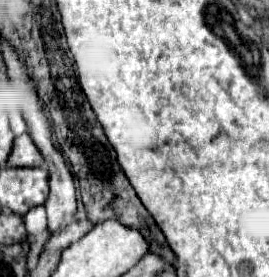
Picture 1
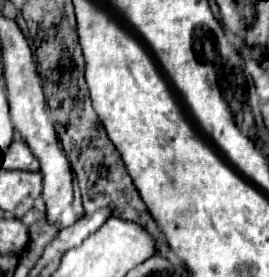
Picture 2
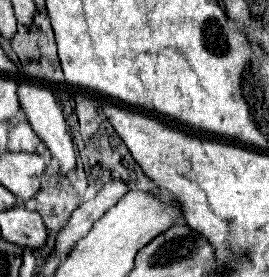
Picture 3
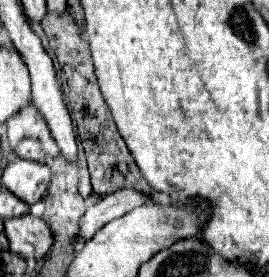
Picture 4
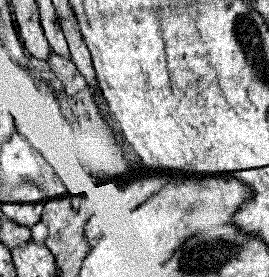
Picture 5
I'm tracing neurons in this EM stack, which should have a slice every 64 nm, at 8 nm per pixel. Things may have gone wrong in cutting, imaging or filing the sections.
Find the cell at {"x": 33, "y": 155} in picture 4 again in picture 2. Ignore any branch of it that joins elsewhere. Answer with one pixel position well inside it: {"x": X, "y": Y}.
{"x": 17, "y": 156}

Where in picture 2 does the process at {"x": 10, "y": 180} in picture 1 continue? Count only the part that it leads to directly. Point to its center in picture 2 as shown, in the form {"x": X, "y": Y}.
{"x": 15, "y": 192}

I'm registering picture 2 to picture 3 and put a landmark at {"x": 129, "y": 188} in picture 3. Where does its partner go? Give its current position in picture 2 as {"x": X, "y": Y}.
{"x": 125, "y": 208}

